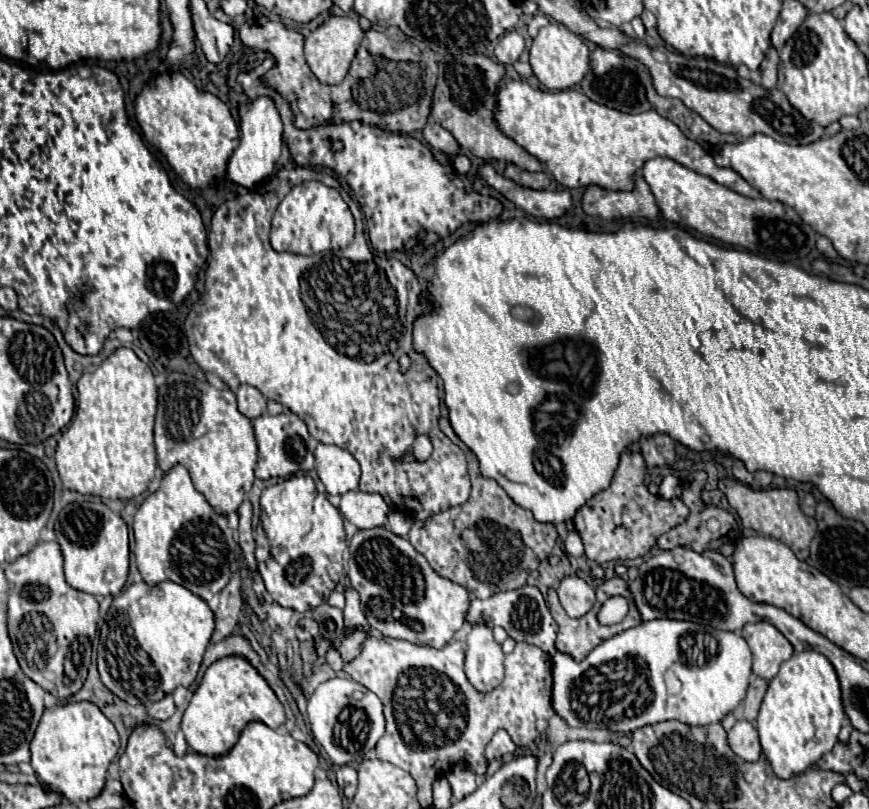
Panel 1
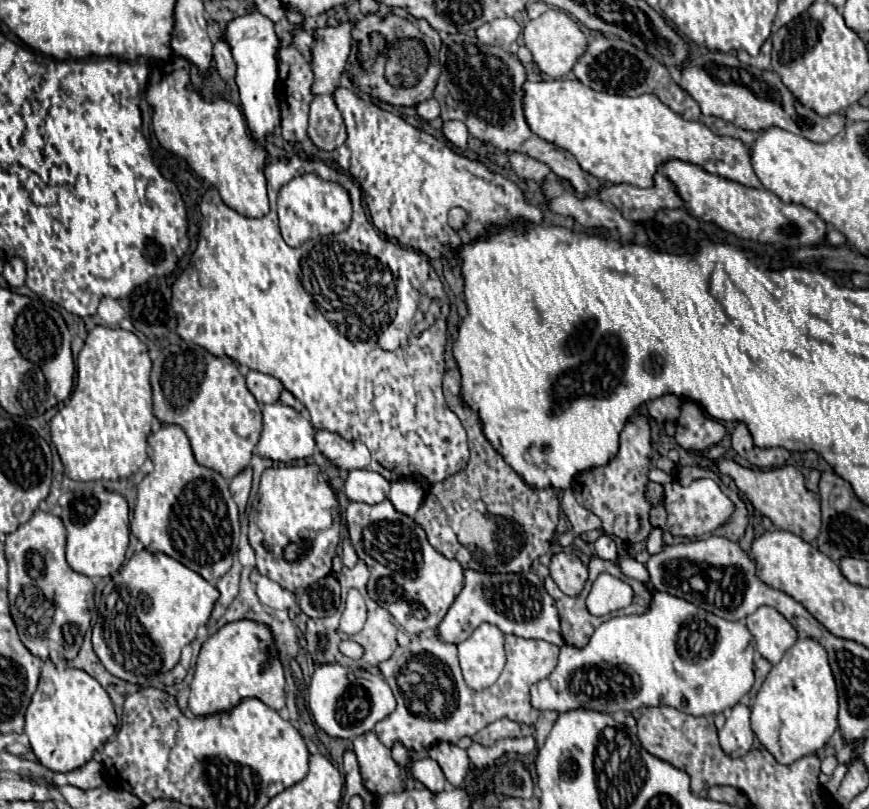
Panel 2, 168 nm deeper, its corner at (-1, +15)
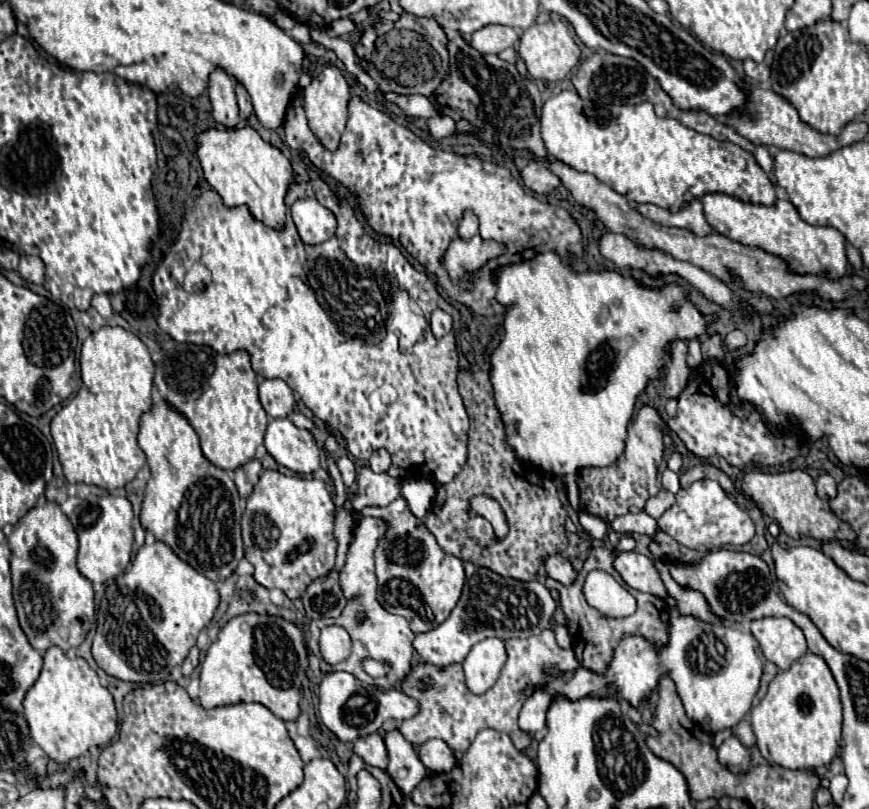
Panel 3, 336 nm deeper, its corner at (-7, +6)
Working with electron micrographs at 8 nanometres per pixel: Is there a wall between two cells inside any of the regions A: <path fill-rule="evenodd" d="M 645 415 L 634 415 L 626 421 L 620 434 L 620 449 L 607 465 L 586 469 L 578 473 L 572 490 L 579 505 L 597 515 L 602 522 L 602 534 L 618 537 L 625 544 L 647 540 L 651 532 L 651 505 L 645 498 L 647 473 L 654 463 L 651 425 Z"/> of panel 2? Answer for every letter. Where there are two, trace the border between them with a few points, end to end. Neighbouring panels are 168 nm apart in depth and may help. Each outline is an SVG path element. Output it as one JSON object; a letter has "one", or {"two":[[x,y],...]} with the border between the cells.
{"A":"one"}

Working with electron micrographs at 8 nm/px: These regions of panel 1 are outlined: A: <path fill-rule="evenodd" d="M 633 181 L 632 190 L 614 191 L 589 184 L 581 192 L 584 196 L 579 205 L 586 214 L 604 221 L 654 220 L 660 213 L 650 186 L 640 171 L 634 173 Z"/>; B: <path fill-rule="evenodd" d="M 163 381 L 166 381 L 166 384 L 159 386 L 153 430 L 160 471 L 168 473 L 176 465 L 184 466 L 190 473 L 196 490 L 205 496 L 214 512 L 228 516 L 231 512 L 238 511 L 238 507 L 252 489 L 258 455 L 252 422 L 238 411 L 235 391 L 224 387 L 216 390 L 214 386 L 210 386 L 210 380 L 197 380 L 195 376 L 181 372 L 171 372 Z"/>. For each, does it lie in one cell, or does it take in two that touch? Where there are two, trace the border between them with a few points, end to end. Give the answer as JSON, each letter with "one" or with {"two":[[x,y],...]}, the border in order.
{"A":"one","B":"one"}

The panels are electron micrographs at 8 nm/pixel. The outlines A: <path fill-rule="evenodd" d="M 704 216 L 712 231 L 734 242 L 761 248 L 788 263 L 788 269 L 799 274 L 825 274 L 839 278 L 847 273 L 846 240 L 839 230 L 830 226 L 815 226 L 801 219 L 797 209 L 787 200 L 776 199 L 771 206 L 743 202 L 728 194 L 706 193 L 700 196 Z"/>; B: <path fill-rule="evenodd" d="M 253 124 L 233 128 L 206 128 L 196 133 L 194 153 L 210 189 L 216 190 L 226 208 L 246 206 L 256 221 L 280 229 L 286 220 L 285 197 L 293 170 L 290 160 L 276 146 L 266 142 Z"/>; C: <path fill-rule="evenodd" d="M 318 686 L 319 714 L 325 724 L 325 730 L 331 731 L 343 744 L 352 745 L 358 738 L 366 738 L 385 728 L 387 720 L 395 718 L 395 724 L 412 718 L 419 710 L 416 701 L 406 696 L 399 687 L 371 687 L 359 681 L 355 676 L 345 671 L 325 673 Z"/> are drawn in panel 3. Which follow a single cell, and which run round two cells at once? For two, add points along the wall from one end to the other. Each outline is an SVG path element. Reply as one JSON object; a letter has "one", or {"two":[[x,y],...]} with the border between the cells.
{"A":"one","B":"one","C":"one"}

